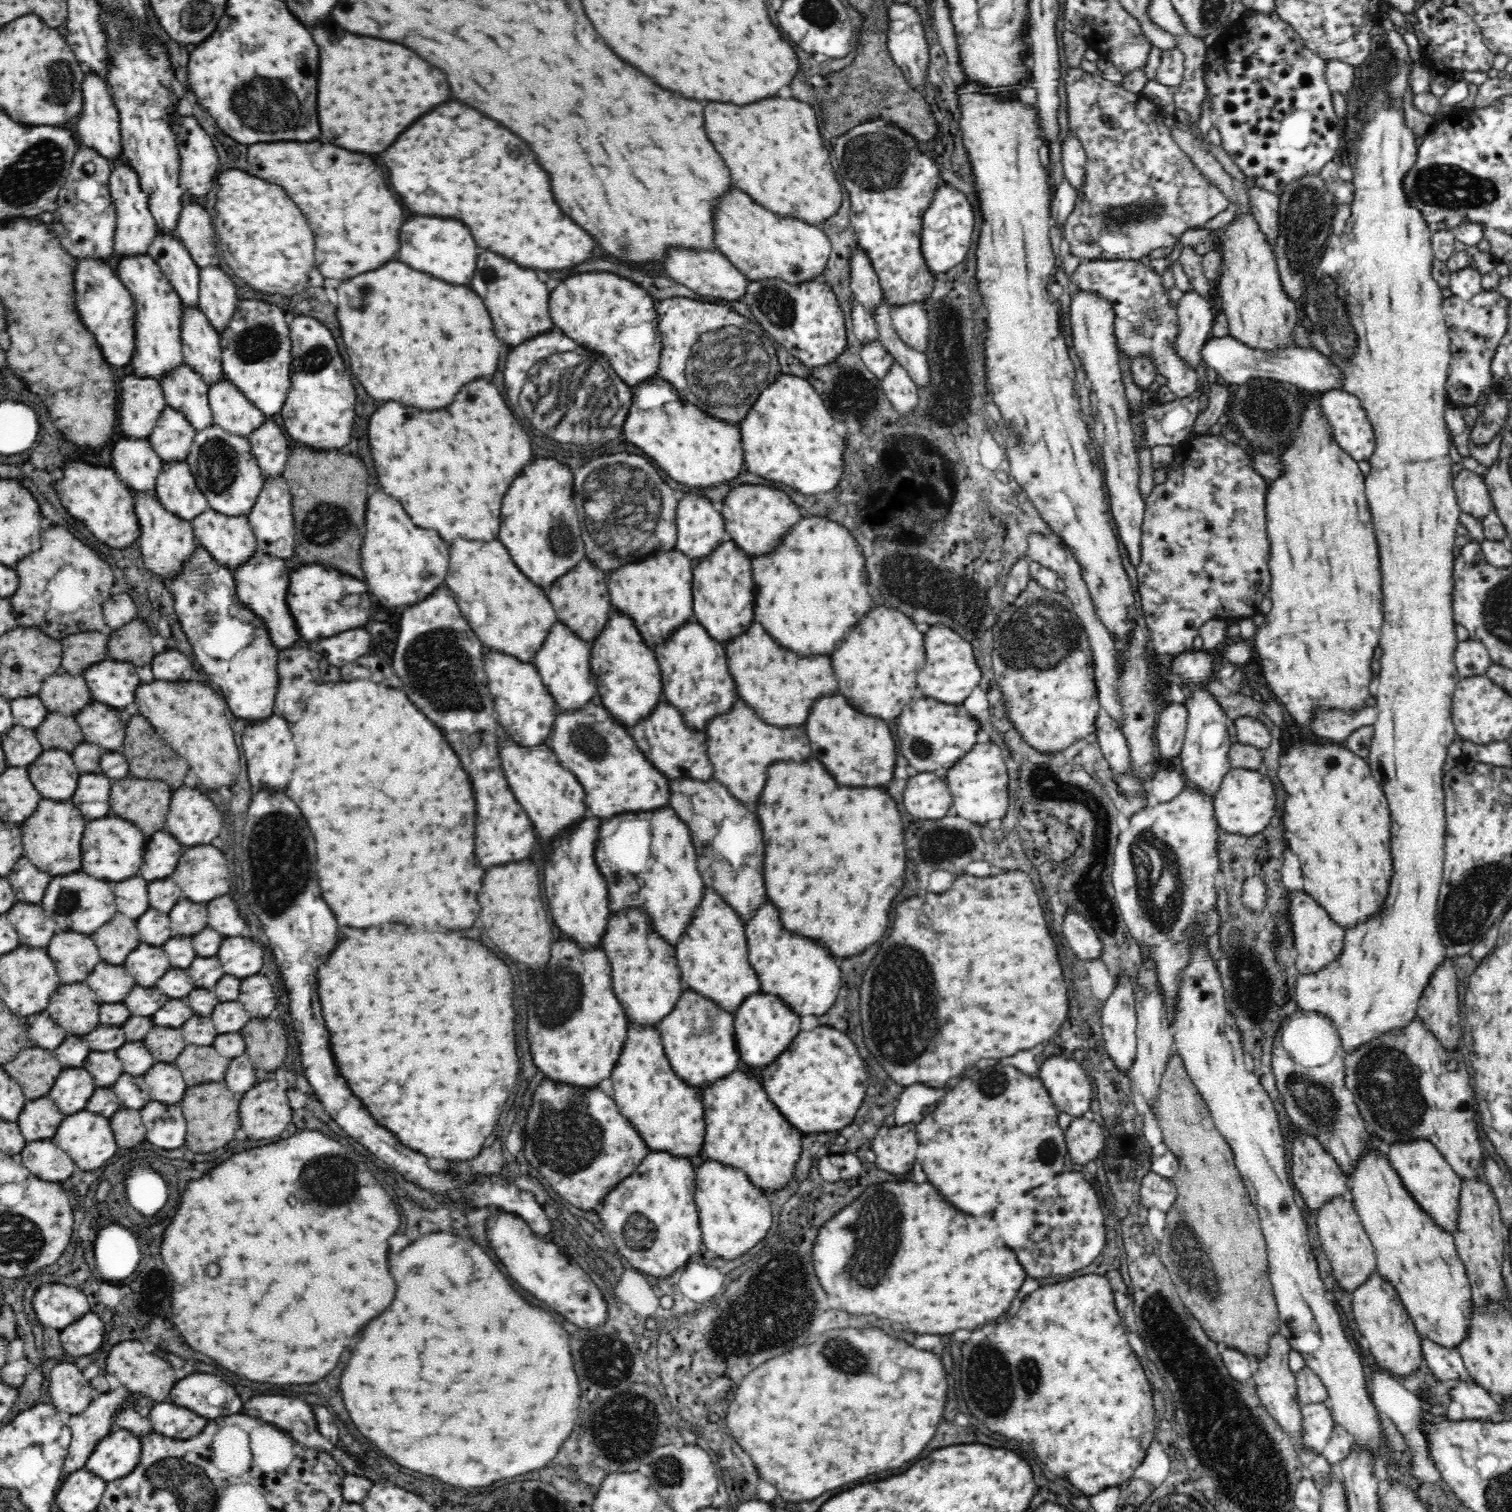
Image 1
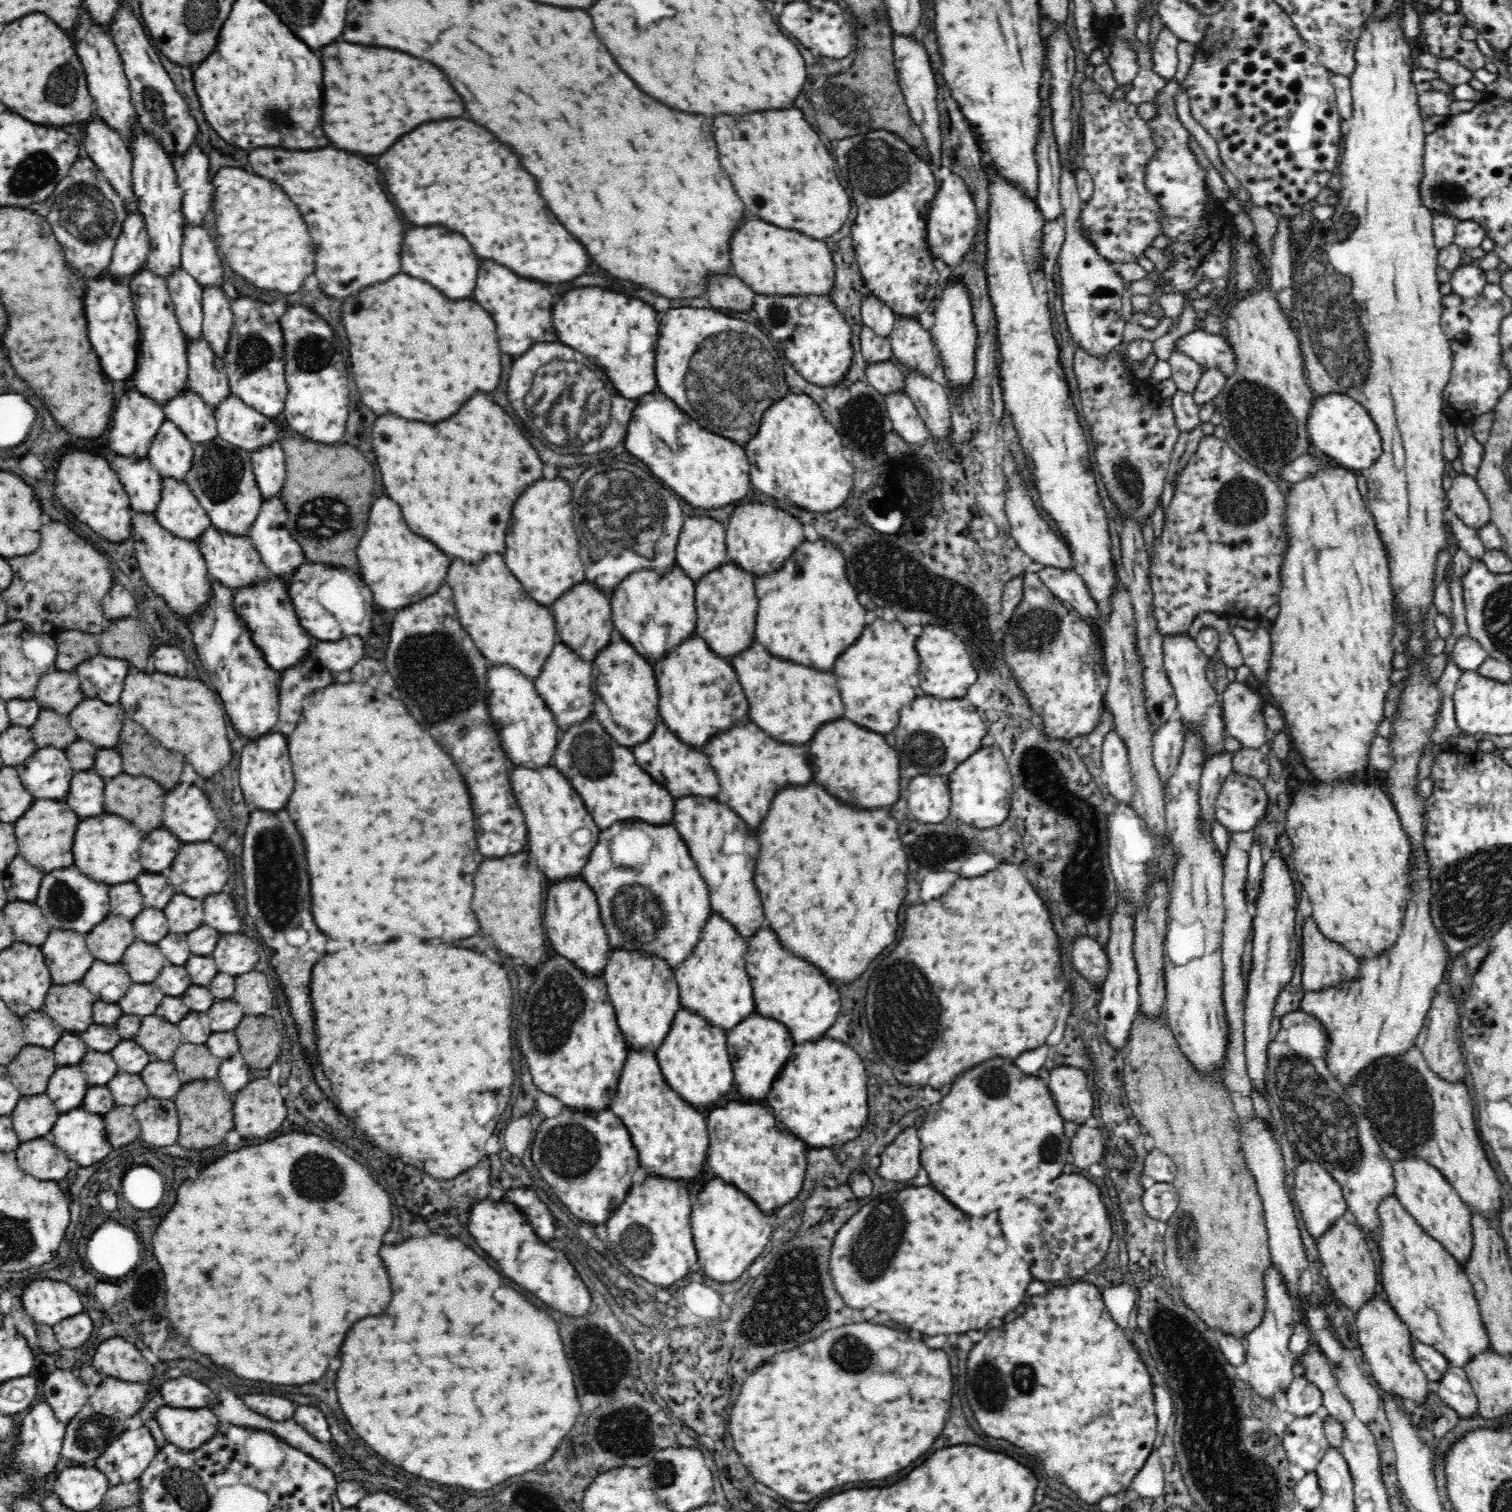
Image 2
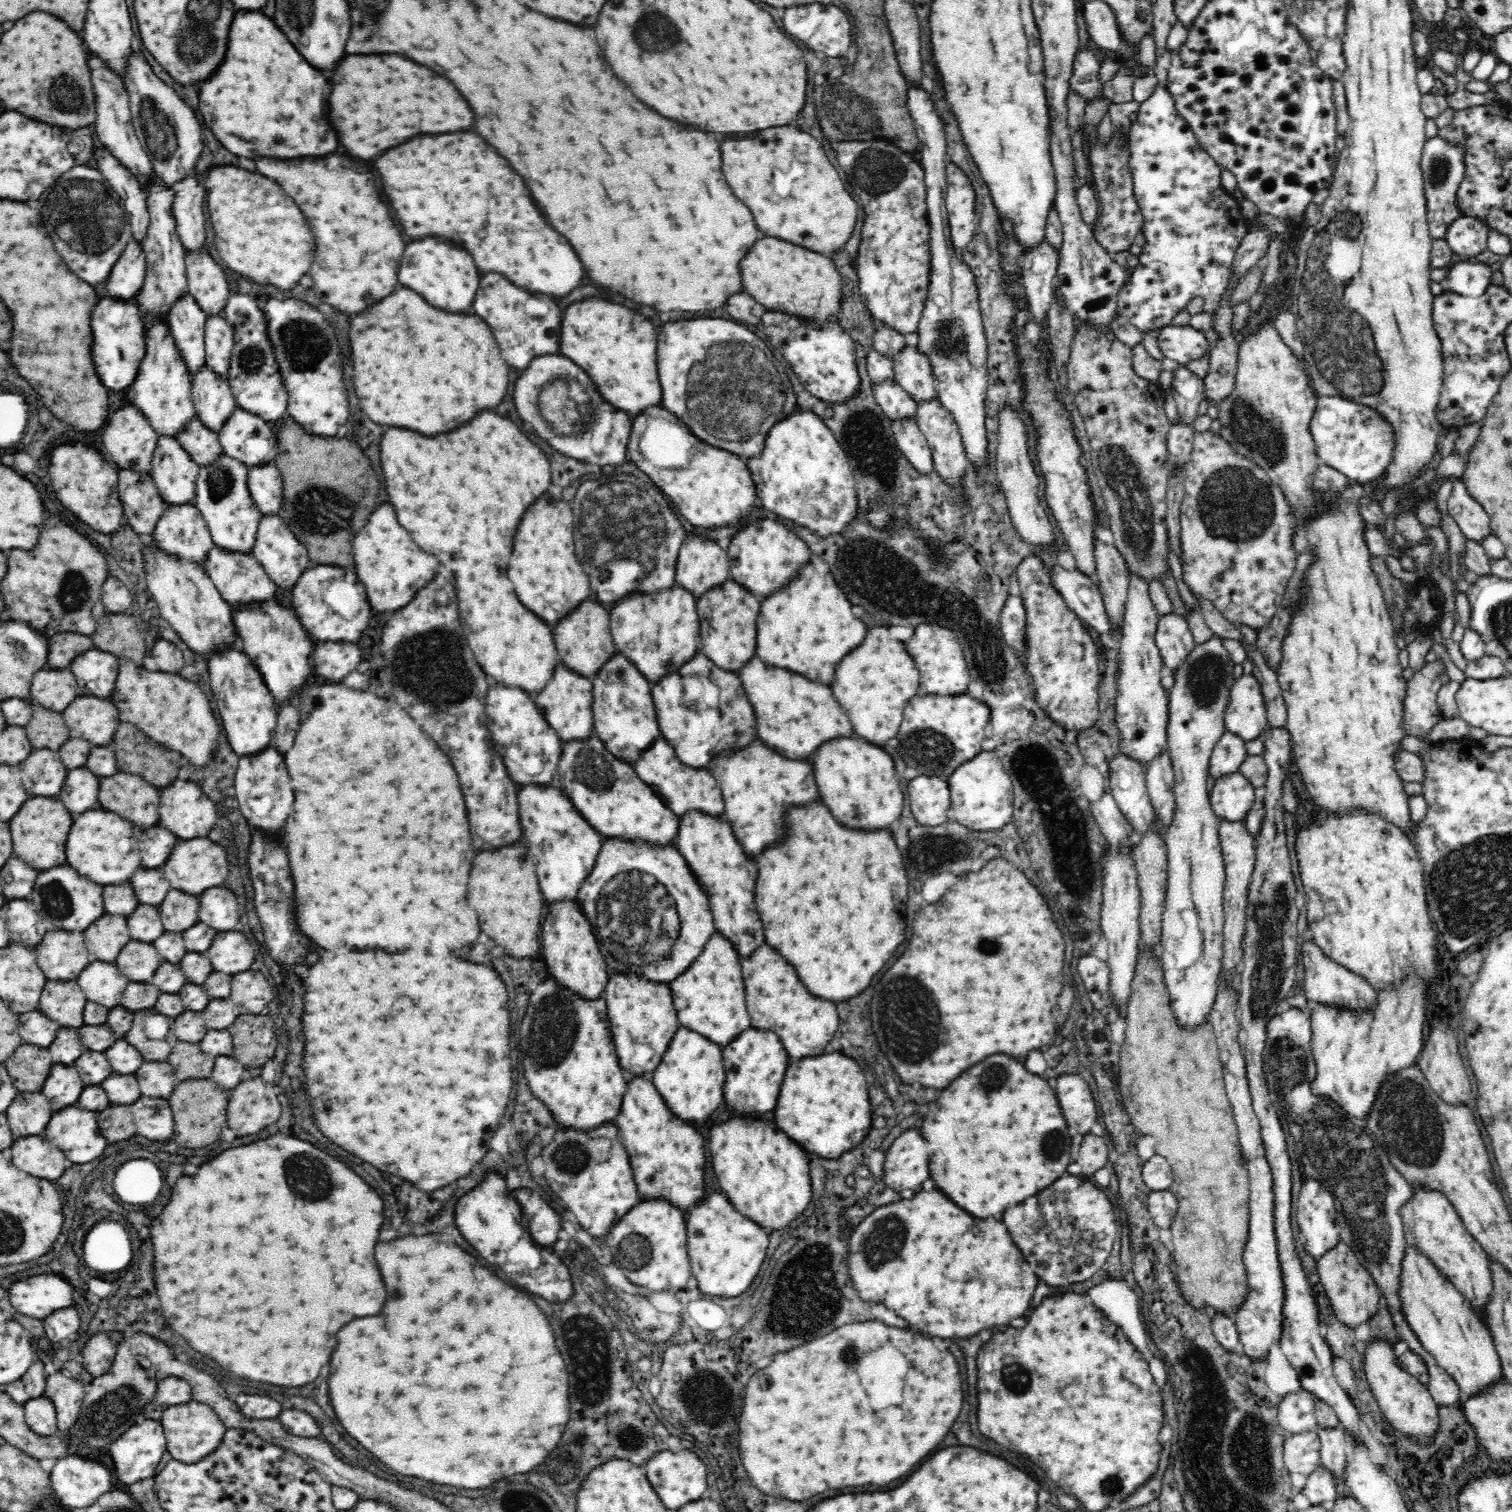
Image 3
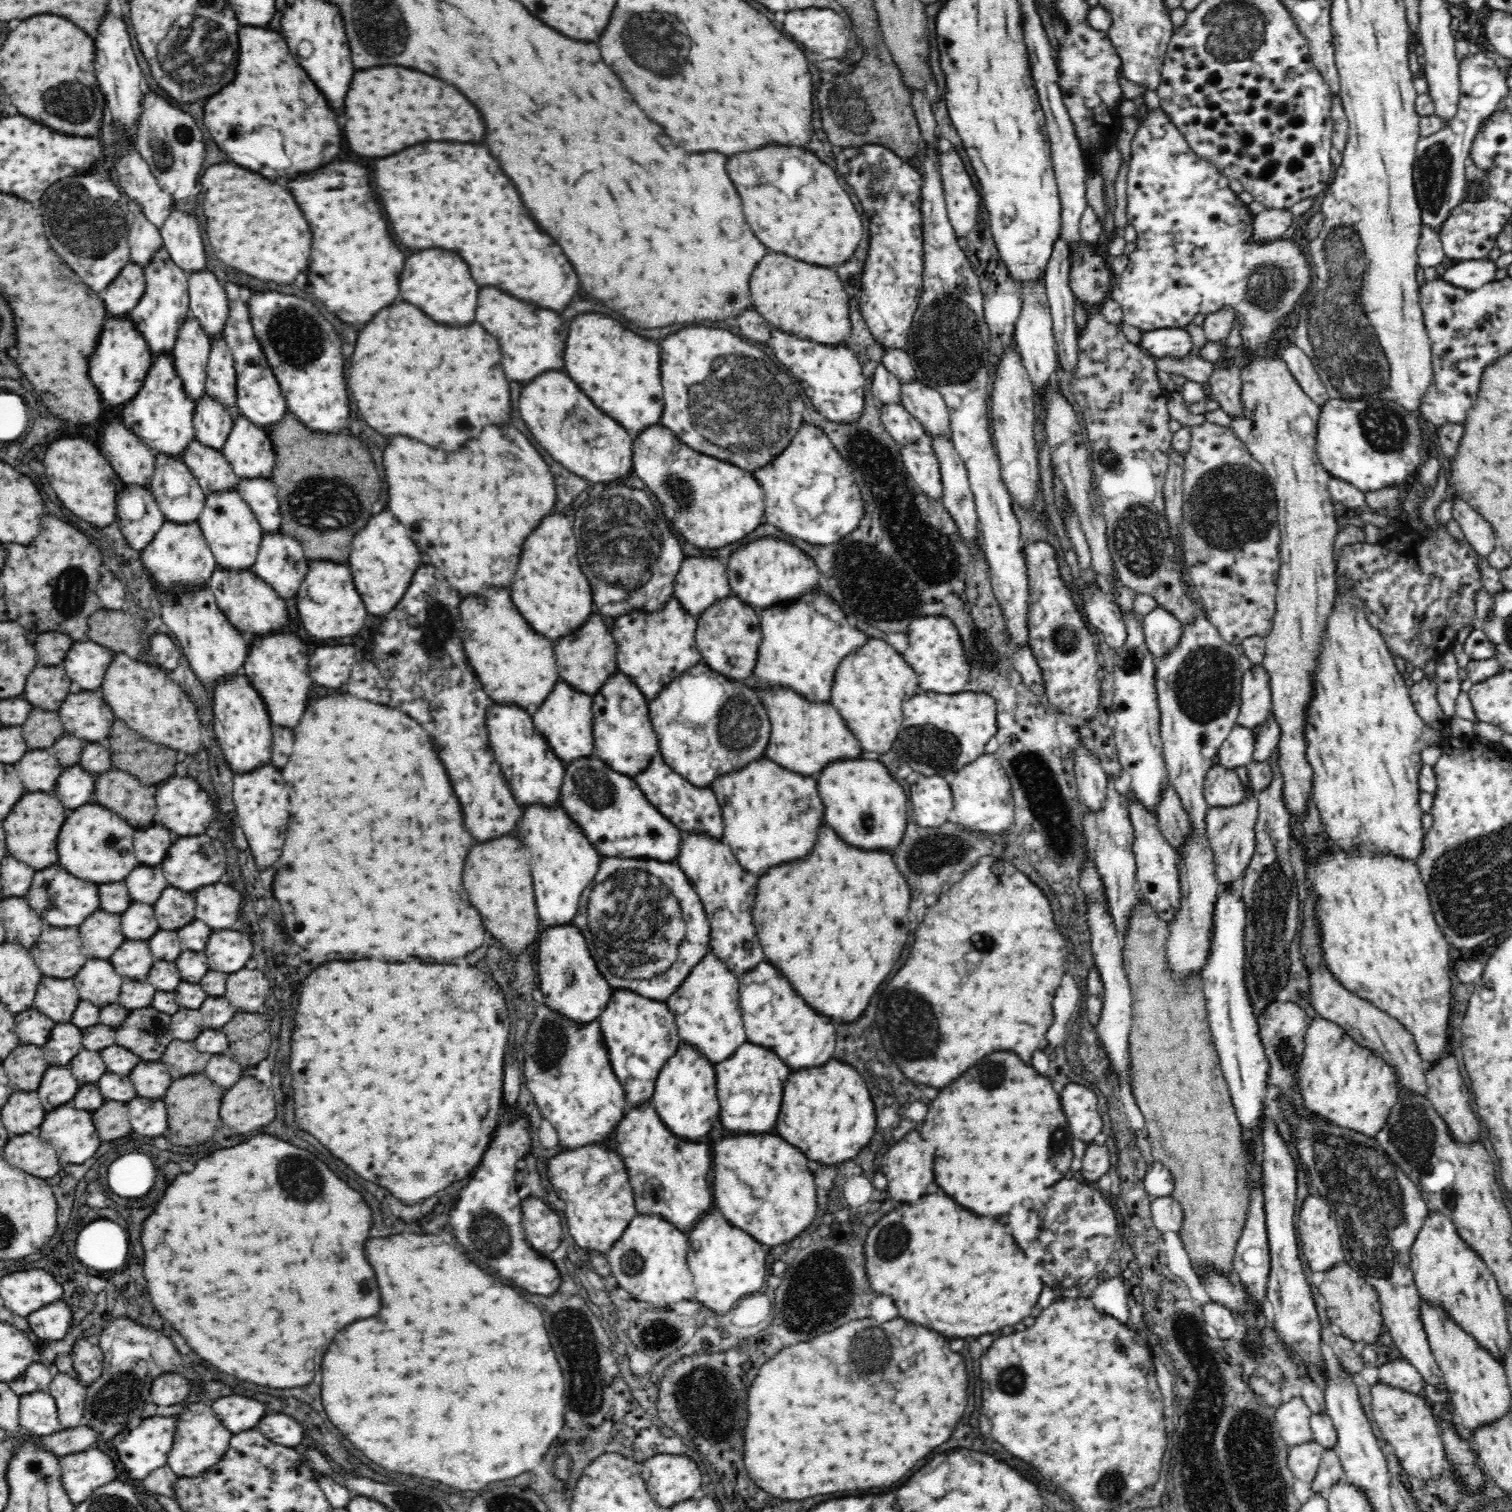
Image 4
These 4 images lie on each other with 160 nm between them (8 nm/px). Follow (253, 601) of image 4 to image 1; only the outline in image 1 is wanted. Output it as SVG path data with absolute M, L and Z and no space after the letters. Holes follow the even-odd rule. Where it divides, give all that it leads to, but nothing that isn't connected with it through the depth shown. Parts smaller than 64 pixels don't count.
M208 509L199 514L191 523L198 544L204 547L208 555L216 559L218 565L228 569L232 575L257 552L257 540L247 516L226 516L214 509Z

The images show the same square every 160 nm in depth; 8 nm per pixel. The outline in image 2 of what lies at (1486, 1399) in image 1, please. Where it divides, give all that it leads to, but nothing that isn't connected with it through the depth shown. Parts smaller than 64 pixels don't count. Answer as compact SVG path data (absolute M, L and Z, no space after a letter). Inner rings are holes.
M1448 1364L1438 1383L1437 1393L1461 1418L1476 1416L1478 1399L1465 1369Z

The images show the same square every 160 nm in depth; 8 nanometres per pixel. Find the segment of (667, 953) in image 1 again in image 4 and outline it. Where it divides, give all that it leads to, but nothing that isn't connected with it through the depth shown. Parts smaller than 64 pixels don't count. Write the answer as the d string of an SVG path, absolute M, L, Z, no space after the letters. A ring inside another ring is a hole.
M626 990L613 991L608 1006L600 1015L600 1030L604 1046L616 1078L626 1090L626 1102L634 1108L653 1097L660 1069L676 1054L680 1037L674 1013L665 1002L654 1001Z

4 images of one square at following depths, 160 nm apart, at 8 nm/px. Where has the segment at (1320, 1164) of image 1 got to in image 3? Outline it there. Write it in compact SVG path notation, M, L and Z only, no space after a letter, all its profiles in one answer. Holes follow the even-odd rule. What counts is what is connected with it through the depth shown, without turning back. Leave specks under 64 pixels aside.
M1303 1181L1296 1217L1305 1249L1316 1262L1340 1242L1335 1200L1320 1181Z

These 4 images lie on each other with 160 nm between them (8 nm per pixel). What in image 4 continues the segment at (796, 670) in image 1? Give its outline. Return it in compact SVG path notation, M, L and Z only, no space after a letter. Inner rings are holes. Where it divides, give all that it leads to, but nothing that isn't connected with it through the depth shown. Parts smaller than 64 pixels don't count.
M762 690L760 698L772 722L772 736L766 756L776 764L800 772L804 776L820 774L822 768L836 760L860 758L862 748L854 734L846 728L838 710L830 704L812 704L794 690Z

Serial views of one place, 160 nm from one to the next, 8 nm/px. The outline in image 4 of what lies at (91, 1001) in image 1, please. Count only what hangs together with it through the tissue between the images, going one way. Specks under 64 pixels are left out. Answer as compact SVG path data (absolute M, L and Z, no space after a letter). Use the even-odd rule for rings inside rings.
M42 976L36 988L33 1006L56 1023L70 1022L78 1000L80 996L72 980Z

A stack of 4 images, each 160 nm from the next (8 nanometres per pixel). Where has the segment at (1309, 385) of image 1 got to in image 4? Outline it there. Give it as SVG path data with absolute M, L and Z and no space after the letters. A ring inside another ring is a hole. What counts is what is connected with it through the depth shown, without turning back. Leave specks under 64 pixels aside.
M1178 328L1142 331L1138 346L1156 358L1187 356L1193 347L1190 334Z

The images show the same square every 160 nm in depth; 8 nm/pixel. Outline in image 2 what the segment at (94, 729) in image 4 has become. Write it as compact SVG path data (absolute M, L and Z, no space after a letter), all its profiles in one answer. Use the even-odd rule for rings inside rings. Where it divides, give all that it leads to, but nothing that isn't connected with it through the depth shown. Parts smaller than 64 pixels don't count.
M84 700L70 712L70 724L76 734L102 748L115 746L122 722L122 708L118 704L104 704L102 700Z

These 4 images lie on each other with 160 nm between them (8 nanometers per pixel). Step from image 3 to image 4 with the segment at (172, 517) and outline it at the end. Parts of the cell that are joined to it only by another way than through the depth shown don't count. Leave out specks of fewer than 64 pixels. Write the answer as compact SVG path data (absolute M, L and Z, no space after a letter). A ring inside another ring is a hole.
M165 521L152 542L140 553L142 568L146 570L156 588L174 598L195 591L196 587L208 585L212 573L217 569L216 561L202 535L198 521L190 524Z

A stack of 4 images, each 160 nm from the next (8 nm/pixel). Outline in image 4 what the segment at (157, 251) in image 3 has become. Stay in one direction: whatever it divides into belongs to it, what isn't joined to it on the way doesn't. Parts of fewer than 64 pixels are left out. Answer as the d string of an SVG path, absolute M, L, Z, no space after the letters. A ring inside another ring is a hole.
M164 246L143 269L146 288L140 302L132 309L132 314L128 319L146 340L153 356L158 356L160 353L170 355L176 340L178 340L178 331L191 313L187 281L189 276L182 269L176 267Z

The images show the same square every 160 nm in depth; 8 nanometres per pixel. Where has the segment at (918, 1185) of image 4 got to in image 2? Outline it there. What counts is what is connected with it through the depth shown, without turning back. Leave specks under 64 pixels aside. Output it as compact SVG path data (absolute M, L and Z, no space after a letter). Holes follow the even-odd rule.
M908 1128L880 1154L877 1173L884 1180L912 1180L920 1172L920 1140L916 1128Z

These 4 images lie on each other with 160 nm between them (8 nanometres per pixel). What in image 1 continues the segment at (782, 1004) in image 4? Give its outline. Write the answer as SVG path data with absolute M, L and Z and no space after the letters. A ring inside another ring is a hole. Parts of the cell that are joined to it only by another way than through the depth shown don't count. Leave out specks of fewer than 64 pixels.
M768 902L746 924L746 936L750 964L760 981L760 993L780 997L800 1018L822 1016L830 1010L838 998L842 972L836 960L820 944L784 930L776 908Z

